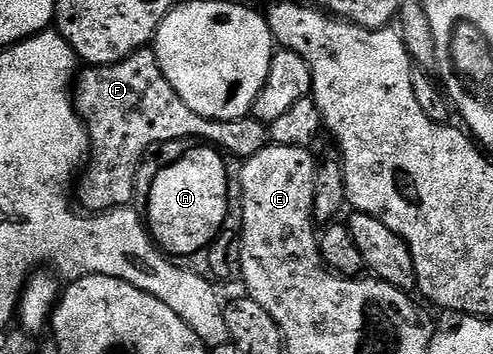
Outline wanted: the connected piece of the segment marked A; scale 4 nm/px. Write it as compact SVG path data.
M215 147L191 149L184 157L167 165L155 177L151 185L151 194L147 197L145 221L149 232L158 248L172 258L188 257L207 248L220 233L224 232L227 221L227 165L223 162L224 154Z

